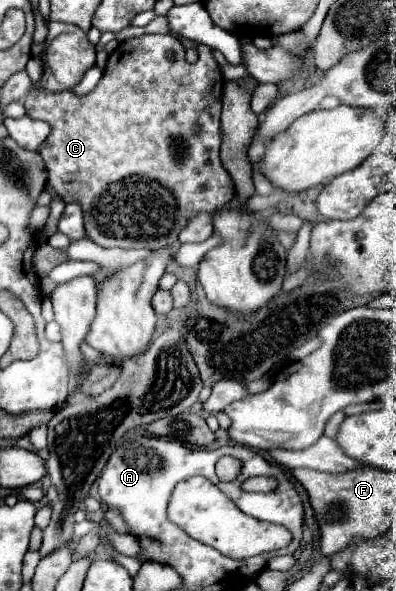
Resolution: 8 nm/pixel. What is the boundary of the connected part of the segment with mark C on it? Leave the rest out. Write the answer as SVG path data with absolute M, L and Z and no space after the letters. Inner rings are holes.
M149 34L149 36L139 36L133 40L127 40L123 44L119 44L119 48L109 56L107 62L107 70L103 74L103 78L99 80L97 88L85 96L75 96L71 90L63 90L63 92L47 92L39 86L33 86L25 98L25 110L27 116L35 118L35 120L43 120L51 126L51 134L47 136L47 140L41 144L39 154L43 156L47 174L49 174L49 186L65 200L65 202L77 202L83 210L83 218L85 218L85 232L87 238L91 238L95 244L103 246L103 248L147 248L147 250L161 250L169 244L177 242L179 232L201 212L207 214L215 214L215 210L221 210L223 206L227 206L233 196L235 196L235 188L233 188L233 180L227 174L227 170L221 166L219 162L219 144L221 144L221 134L219 134L219 116L221 116L221 70L215 62L215 58L211 56L211 48L209 46L199 46L197 48L199 58L197 62L187 62L185 60L185 50L183 46L171 38L171 36L159 36L159 34ZM195 124L201 126L201 134L197 134Z

